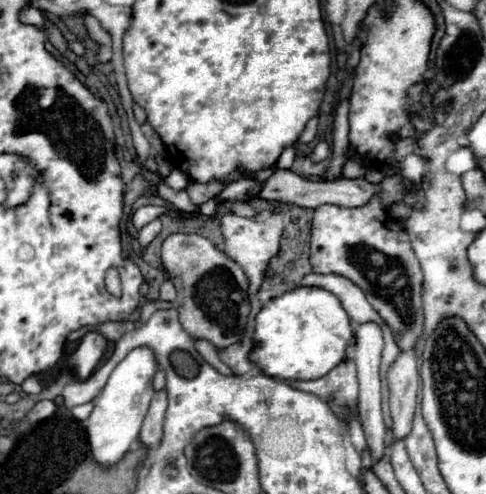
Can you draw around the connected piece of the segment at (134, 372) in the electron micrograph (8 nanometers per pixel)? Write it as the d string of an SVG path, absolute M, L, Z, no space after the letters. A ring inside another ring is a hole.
M138 347L138 349L130 351L128 357L116 365L106 387L96 397L94 411L84 421L84 429L88 433L92 457L102 467L116 465L138 439L142 421L148 413L148 405L154 397L154 389L152 389L154 373L156 373L154 353L148 347Z

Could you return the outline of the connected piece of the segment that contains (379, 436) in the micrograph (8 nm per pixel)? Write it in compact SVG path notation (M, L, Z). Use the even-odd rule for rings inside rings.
M364 323L358 325L354 331L356 337L356 353L354 353L354 361L358 367L358 383L360 383L360 395L358 395L358 411L360 411L360 423L366 435L366 443L372 455L372 461L378 463L384 455L386 455L386 445L384 445L384 421L382 421L382 409L380 409L380 375L378 375L378 367L380 367L380 351L382 351L382 331L376 323Z

